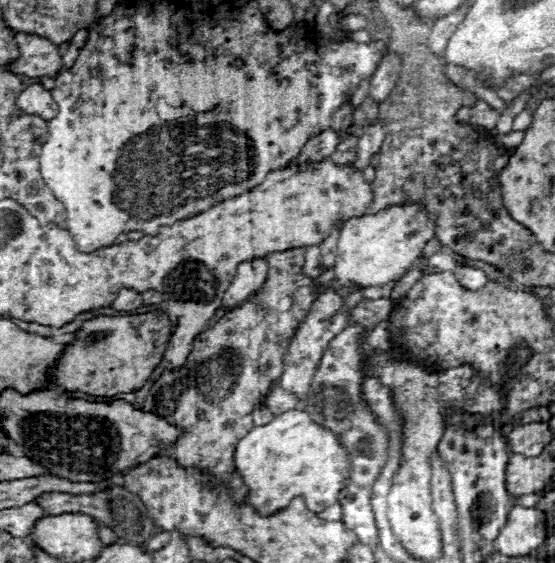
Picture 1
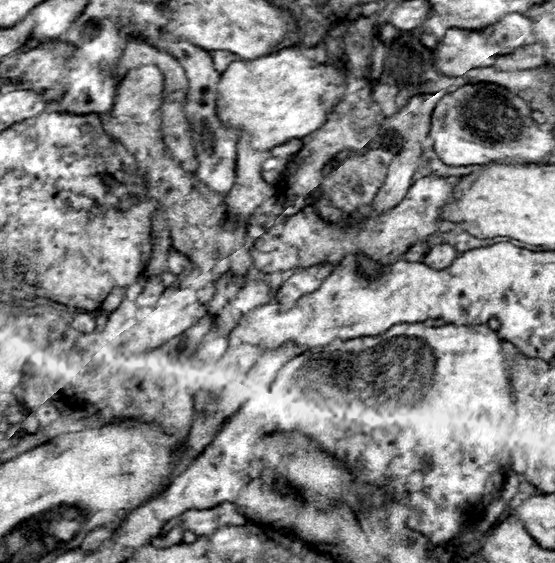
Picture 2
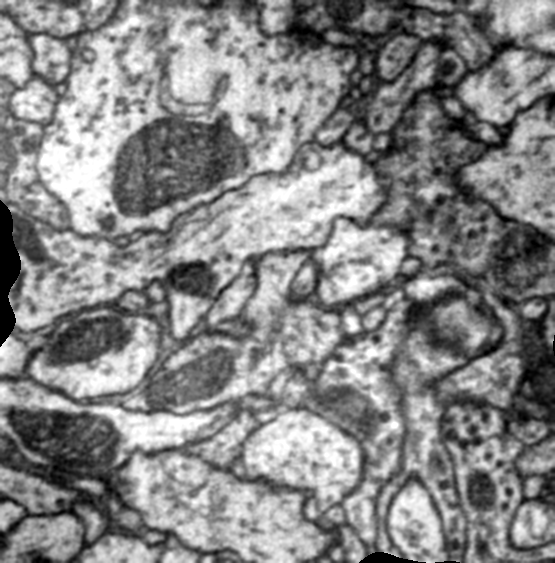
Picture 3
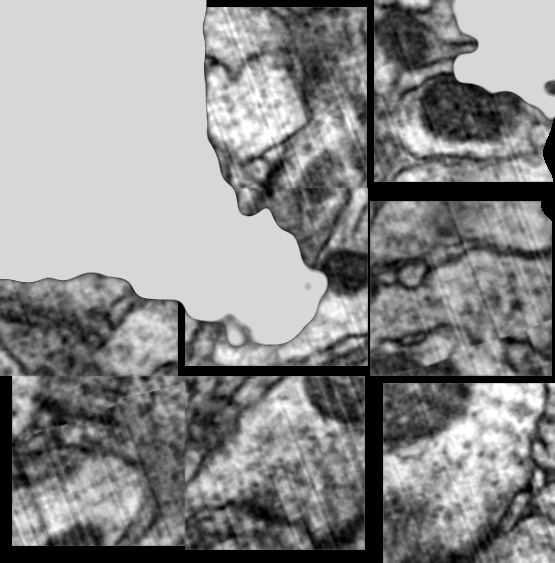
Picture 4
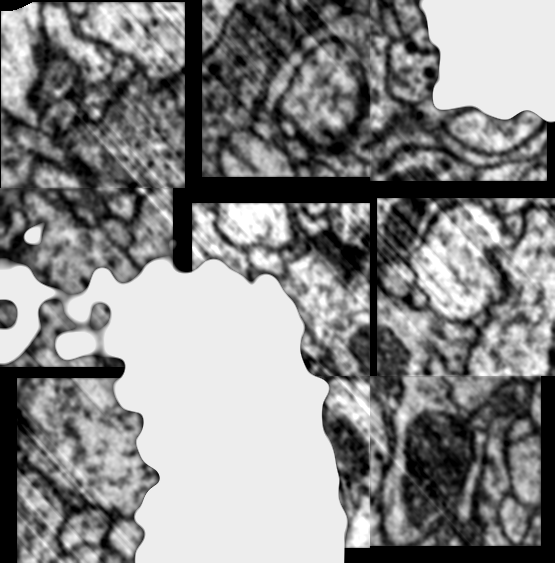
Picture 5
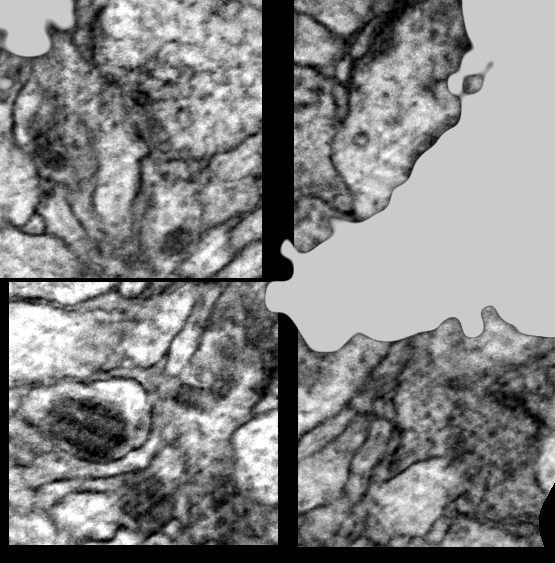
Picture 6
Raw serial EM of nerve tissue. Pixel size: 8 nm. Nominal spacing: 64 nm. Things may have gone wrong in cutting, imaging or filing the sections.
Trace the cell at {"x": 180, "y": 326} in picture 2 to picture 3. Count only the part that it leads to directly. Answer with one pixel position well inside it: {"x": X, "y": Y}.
{"x": 357, "y": 260}

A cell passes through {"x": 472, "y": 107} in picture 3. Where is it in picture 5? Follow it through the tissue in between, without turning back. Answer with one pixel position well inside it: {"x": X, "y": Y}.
{"x": 94, "y": 67}

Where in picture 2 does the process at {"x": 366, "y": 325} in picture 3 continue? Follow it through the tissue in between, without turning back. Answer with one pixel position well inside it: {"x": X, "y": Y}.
{"x": 176, "y": 263}

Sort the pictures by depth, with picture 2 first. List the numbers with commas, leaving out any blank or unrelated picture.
2, 6, 4, 1, 5, 3

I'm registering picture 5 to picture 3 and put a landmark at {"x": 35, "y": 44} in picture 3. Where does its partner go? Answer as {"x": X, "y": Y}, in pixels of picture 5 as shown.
{"x": 70, "y": 539}

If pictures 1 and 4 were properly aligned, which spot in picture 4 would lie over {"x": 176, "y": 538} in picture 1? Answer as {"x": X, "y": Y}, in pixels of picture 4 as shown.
{"x": 354, "y": 32}

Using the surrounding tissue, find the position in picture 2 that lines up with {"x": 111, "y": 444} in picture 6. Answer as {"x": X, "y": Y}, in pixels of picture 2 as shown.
{"x": 472, "y": 99}

